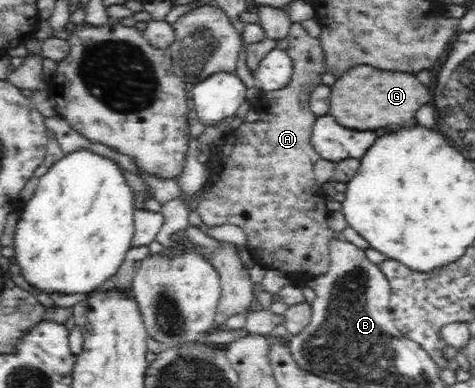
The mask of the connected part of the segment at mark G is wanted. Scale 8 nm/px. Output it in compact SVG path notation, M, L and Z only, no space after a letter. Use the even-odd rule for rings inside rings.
M353 66L336 79L337 83L330 87L328 114L335 117L339 125L357 131L373 131L391 123L405 125L415 117L415 111L428 104L430 99L427 85L419 82L411 73L395 73L371 66ZM369 91L373 91L373 97ZM369 105L373 107L373 115L367 115Z

